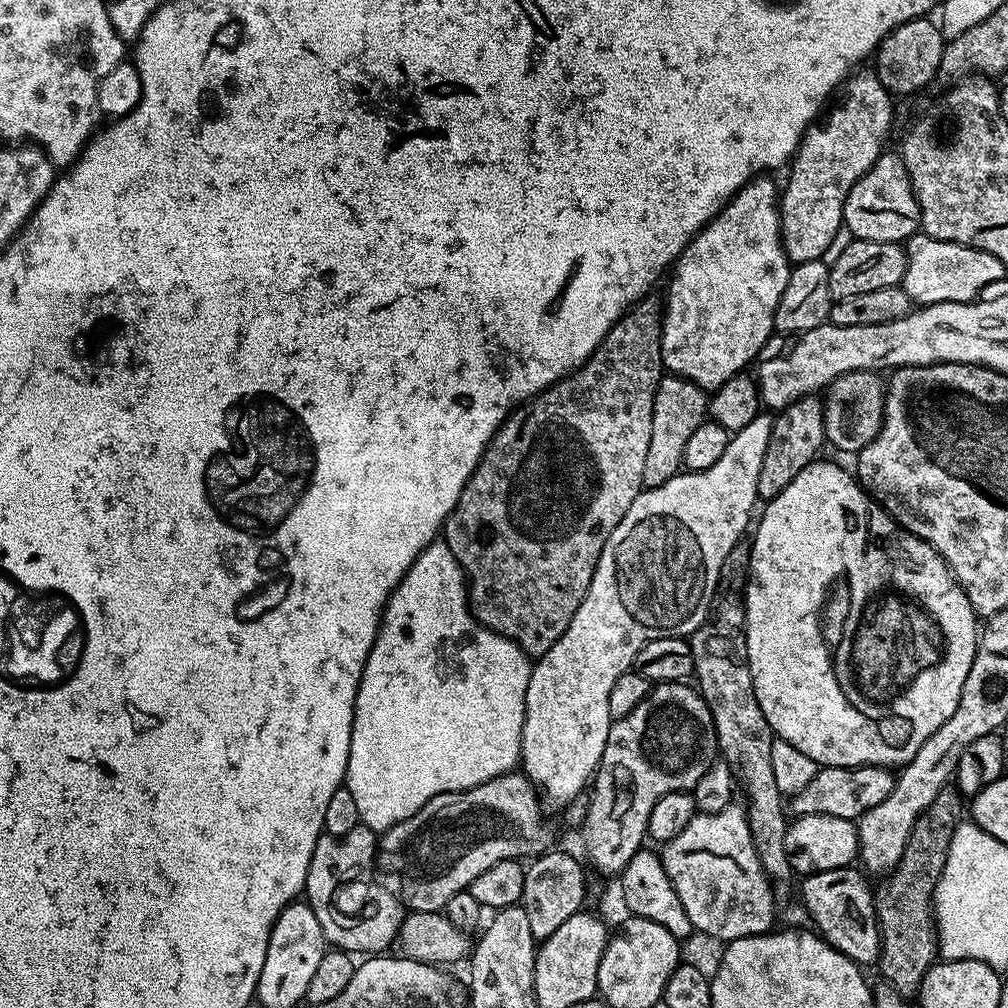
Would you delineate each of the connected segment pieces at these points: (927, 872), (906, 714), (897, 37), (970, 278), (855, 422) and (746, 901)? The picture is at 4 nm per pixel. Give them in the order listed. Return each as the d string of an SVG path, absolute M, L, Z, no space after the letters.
M945 786L922 810L910 838L902 850L902 858L887 873L884 893L876 902L876 921L880 924L880 958L878 969L885 981L898 989L905 998L912 998L920 991L924 976L938 960L936 918L932 911L932 895L936 892L938 878L946 866L950 838L966 816L966 800L955 787Z
M817 458L782 490L773 500L763 505L760 521L755 521L756 537L750 540L752 553L748 559L748 584L744 587L744 633L748 665L754 682L754 694L766 722L779 739L790 742L790 746L810 754L818 766L826 768L879 768L899 769L909 764L918 754L918 746L954 714L962 698L962 685L966 674L970 674L972 659L978 643L978 617L970 606L970 598L962 586L952 577L948 563L912 532L900 527L867 492L860 486L851 471L831 464L825 458Z
M931 19L908 20L899 24L889 36L880 43L874 53L874 71L893 97L908 96L920 92L941 71L944 62L944 33Z
M923 234L909 236L906 241L906 251L908 257L902 287L904 293L916 306L975 300L983 293L986 286L1005 279L1006 276L1006 266L998 262L994 254L986 254L986 250L946 242L933 236Z
M875 371L843 372L829 384L822 396L824 406L824 439L840 452L859 454L874 439L884 417L883 379L879 380Z
M739 803L727 804L717 812L700 812L659 853L693 929L721 942L763 936L773 927L772 919L778 911L776 899L772 897L772 882L758 862L748 833L748 809Z

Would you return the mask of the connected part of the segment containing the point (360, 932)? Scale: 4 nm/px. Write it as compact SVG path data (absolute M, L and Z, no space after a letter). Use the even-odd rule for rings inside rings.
M363 826L350 830L345 836L321 835L310 862L310 870L306 874L304 892L306 902L314 910L318 918L318 926L322 926L324 939L329 945L349 954L384 954L388 948L397 943L400 928L404 924L406 909L397 893L386 885L380 884L378 873L378 836Z

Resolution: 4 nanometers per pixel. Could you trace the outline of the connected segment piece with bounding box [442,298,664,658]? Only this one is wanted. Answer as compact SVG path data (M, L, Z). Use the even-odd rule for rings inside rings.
M645 298L632 305L624 317L608 331L604 341L596 347L594 354L582 367L568 373L556 384L550 385L547 390L539 392L537 396L533 396L531 400L519 405L510 413L504 425L492 435L488 449L480 456L474 474L470 474L454 510L444 523L442 539L448 543L454 558L458 558L460 569L470 581L470 600L474 605L476 619L496 635L513 640L529 658L545 656L550 646L554 646L554 642L562 638L566 626L570 626L570 618L574 618L578 606L582 606L586 590L590 590L598 558L610 534L614 534L614 526L622 522L626 510L630 510L630 502L634 502L634 498L638 498L638 494L644 488L642 470L646 467L646 450L650 450L654 394L664 368L664 359L660 353L662 304L659 299L657 301L652 299Z

